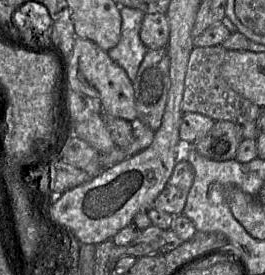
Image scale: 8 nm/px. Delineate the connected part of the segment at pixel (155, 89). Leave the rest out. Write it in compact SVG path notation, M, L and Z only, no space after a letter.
M167 46L148 49L133 80L137 119L154 132L162 123L170 88Z

